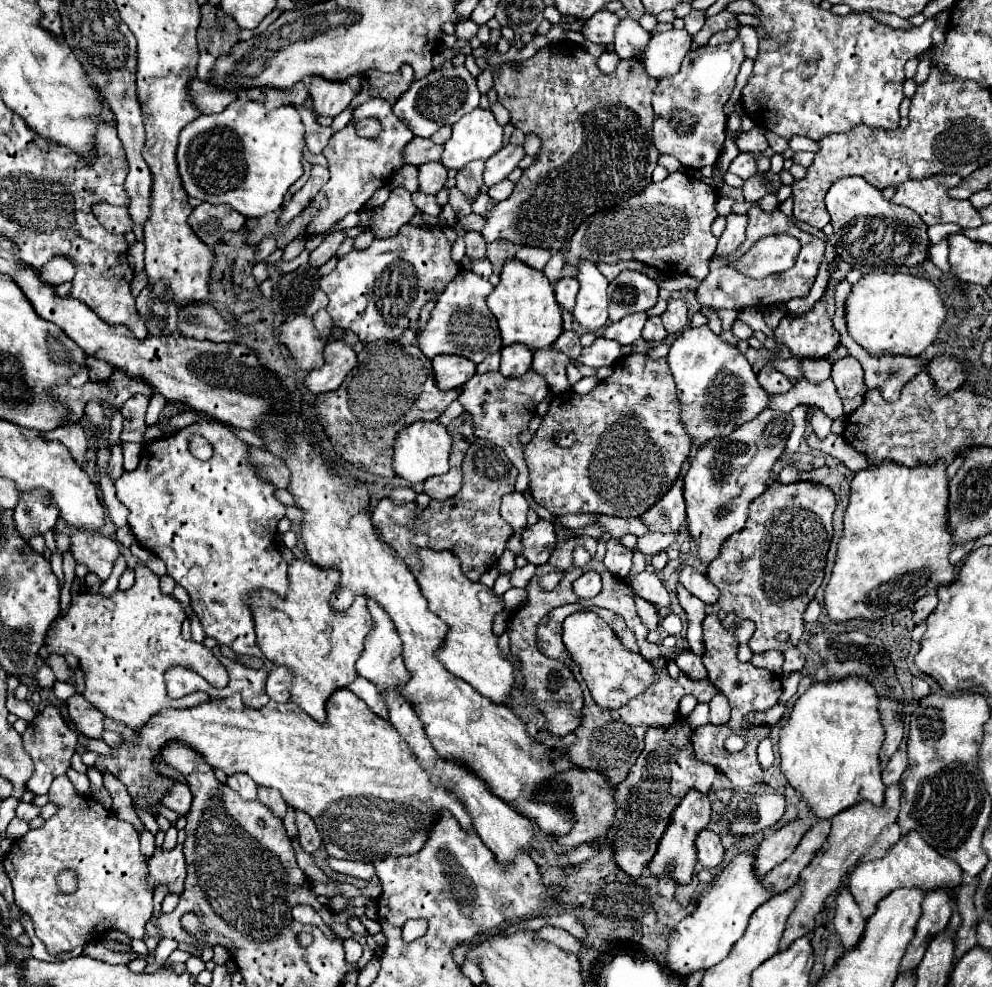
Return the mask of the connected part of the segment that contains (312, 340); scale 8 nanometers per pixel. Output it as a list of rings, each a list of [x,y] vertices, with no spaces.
[[[295,315],[281,325],[279,341],[289,349],[293,361],[303,371],[313,371],[323,365],[323,347],[313,319],[305,315]]]

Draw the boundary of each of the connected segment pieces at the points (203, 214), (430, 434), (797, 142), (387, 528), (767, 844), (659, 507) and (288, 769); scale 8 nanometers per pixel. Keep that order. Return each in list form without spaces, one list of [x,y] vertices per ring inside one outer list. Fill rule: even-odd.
[[[201,203],[189,215],[189,227],[195,235],[209,247],[217,245],[227,231],[239,231],[245,225],[245,217],[241,217],[229,205],[209,205]]]
[[[415,421],[413,425],[405,427],[395,435],[393,471],[397,477],[409,481],[411,485],[421,483],[435,475],[445,475],[449,471],[449,451],[451,451],[451,435],[447,433],[447,427],[443,427],[437,421],[431,423]]]
[[[794,136],[791,140],[789,140],[789,148],[791,148],[794,152],[809,151],[817,153],[819,150],[819,145],[816,141],[813,141],[810,138]]]
[[[475,439],[465,453],[463,485],[455,497],[447,501],[431,501],[419,517],[415,515],[415,503],[393,505],[391,499],[381,499],[373,511],[373,525],[377,525],[385,541],[407,563],[413,575],[417,575],[421,563],[419,549],[427,547],[435,551],[453,551],[461,561],[465,577],[469,577],[469,581],[479,581],[479,577],[497,563],[507,539],[513,535],[513,529],[499,515],[499,505],[503,495],[515,491],[515,479],[517,469],[505,457],[505,451],[489,441]]]
[[[795,821],[781,829],[769,829],[755,849],[755,873],[757,879],[765,877],[773,867],[783,863],[799,845],[805,833],[805,823]]]
[[[683,471],[679,473],[679,479],[673,483],[673,489],[649,509],[649,513],[641,515],[641,521],[647,525],[649,531],[659,533],[675,533],[685,523],[685,499],[683,499]]]
[[[337,689],[337,693],[329,697],[327,719],[323,723],[313,721],[293,701],[269,701],[261,709],[249,709],[241,701],[239,693],[227,699],[209,699],[209,703],[201,703],[201,707],[197,705],[189,709],[163,709],[137,731],[137,737],[133,741],[121,739],[117,747],[111,747],[109,755],[99,755],[95,761],[95,769],[115,775],[127,787],[133,799],[133,809],[137,813],[147,811],[151,815],[157,815],[153,807],[161,805],[161,797],[169,789],[173,789],[173,779],[161,775],[153,767],[153,757],[157,757],[161,749],[171,741],[191,747],[201,757],[205,757],[205,761],[213,769],[221,769],[225,775],[247,773],[259,787],[277,789],[285,803],[289,803],[293,809],[305,811],[315,821],[317,831],[323,835],[321,839],[325,851],[337,859],[373,863],[387,855],[397,857],[417,853],[423,847],[427,831],[441,809],[449,809],[463,829],[473,829],[471,817],[467,815],[463,805],[453,797],[453,793],[435,787],[429,781],[429,775],[421,769],[417,759],[413,759],[409,745],[399,737],[393,725],[369,711],[367,705],[349,689]]]

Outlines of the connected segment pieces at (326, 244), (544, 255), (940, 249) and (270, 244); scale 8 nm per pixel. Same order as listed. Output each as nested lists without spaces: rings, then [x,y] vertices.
[[[333,233],[333,235],[329,235],[315,251],[311,251],[311,255],[309,255],[309,265],[313,265],[313,267],[325,265],[325,263],[335,255],[335,251],[337,251],[337,247],[343,243],[343,239],[345,239],[343,233]]]
[[[519,247],[515,259],[533,267],[533,269],[543,269],[545,263],[549,261],[551,257],[551,251],[545,251],[545,249],[539,249],[539,247]]]
[[[937,243],[931,247],[931,261],[937,263],[939,269],[943,271],[949,271],[949,265],[947,265],[947,243]]]
[[[269,237],[269,239],[263,239],[259,245],[257,245],[257,253],[255,253],[255,261],[257,263],[265,263],[267,261],[267,257],[275,251],[277,247],[275,247],[275,241],[273,241],[273,237]]]

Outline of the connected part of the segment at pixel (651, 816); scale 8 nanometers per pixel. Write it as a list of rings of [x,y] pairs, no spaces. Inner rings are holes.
[[[679,719],[671,727],[649,729],[641,755],[631,767],[627,779],[615,789],[617,817],[613,829],[605,835],[605,841],[613,849],[615,865],[629,877],[641,877],[657,851],[657,845],[669,825],[669,817],[673,817],[673,809],[677,809],[677,801],[681,801],[689,789],[697,789],[705,795],[711,789],[713,779],[715,767],[695,759],[693,755],[691,727],[687,719]]]

